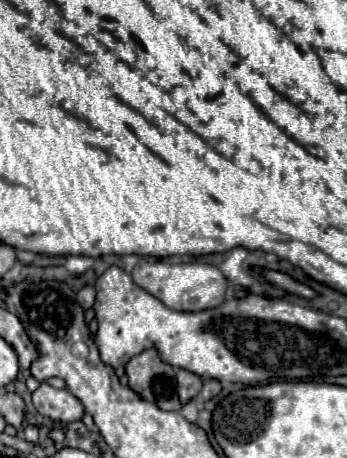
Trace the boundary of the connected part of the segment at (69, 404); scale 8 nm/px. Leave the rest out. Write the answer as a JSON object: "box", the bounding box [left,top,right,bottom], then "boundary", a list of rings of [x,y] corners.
{"box":[32,383,84,423],"boundary":[[[40,383],[40,387],[32,393],[32,403],[40,415],[52,421],[70,423],[84,415],[82,403],[68,389],[56,389],[48,383]]]}

